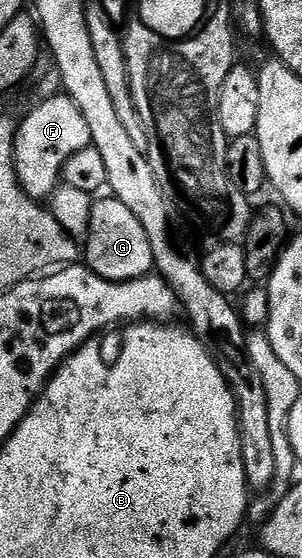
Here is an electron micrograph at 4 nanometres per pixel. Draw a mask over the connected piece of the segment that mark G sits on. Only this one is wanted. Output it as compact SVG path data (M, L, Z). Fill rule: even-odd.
M107 197L93 204L90 209L90 232L84 240L84 263L100 277L123 283L138 279L154 271L152 245L148 245L148 233L136 218L136 213L124 205L124 201Z

